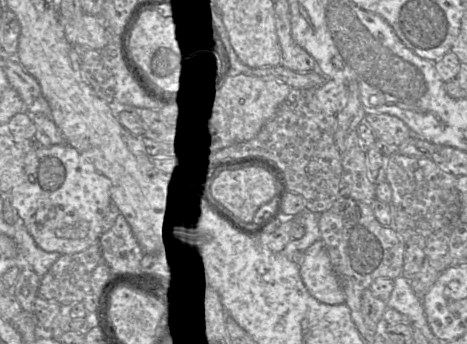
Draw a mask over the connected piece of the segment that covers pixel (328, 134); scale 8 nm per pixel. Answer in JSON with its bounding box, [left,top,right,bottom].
[211,88,342,214]

